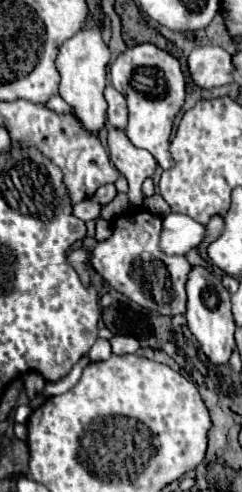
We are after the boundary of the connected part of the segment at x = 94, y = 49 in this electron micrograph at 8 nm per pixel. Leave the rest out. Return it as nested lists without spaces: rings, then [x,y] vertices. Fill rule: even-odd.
[[[98,17],[92,25],[80,29],[74,37],[64,41],[56,57],[56,69],[60,73],[60,97],[68,105],[72,105],[80,123],[92,133],[98,133],[106,123],[106,99],[102,91],[106,87],[108,61],[110,49],[102,37],[102,17]]]

